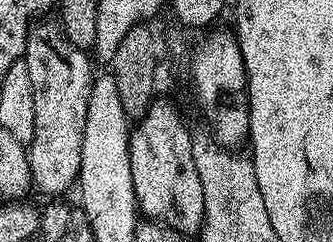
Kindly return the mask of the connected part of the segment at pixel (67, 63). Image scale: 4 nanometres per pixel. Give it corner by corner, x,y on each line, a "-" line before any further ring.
42,19
29,29
27,46
23,57
27,71
31,73
31,87
35,93
35,134
27,146
29,169
33,179
33,188
41,191
45,198
61,198
68,188
77,183
79,166
83,158
83,130
87,126
87,102
91,98
91,86
95,79
95,71
89,65
84,51
75,46
61,31
56,19

